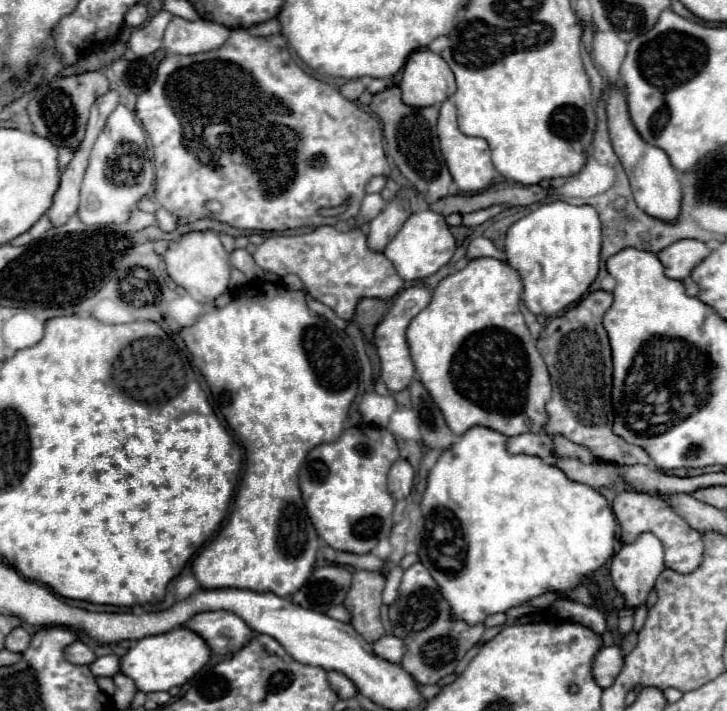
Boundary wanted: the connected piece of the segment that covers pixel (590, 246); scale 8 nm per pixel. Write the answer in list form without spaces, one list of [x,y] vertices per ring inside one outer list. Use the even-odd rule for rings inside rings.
[[[565,201],[543,203],[509,227],[505,251],[509,265],[517,269],[523,279],[525,307],[535,315],[557,315],[571,303],[579,301],[599,273],[599,215],[591,205],[571,205]]]

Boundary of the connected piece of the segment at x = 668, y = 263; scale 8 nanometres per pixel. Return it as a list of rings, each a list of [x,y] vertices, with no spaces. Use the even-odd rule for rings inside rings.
[[[679,239],[675,243],[671,243],[669,247],[665,247],[659,253],[659,259],[665,267],[665,275],[673,277],[673,279],[685,279],[691,275],[693,265],[697,265],[697,261],[705,259],[711,253],[711,249],[697,239]]]

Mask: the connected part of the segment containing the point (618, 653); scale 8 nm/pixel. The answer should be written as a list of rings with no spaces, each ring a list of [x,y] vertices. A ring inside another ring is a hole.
[[[615,643],[615,645],[603,647],[597,653],[597,661],[595,661],[595,667],[593,667],[593,677],[603,689],[607,689],[615,683],[623,665],[625,665],[625,653],[623,653],[621,645]]]

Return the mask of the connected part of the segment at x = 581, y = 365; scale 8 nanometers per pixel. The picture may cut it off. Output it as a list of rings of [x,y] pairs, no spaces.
[[[593,291],[587,297],[583,297],[577,305],[569,307],[563,315],[559,315],[547,323],[547,327],[543,329],[543,333],[537,341],[537,349],[545,359],[545,365],[549,369],[551,383],[553,383],[553,397],[547,401],[547,407],[545,407],[549,413],[549,425],[545,425],[545,433],[539,433],[539,435],[523,433],[523,435],[511,437],[509,439],[509,453],[529,453],[529,455],[539,455],[545,459],[553,453],[551,451],[553,449],[551,435],[561,433],[567,439],[571,439],[573,443],[589,447],[593,453],[597,453],[597,457],[605,457],[605,461],[615,461],[619,465],[637,465],[637,463],[649,465],[651,463],[651,457],[647,455],[647,451],[643,447],[631,445],[613,433],[615,415],[611,411],[611,397],[609,397],[609,389],[613,383],[613,359],[611,359],[609,337],[603,327],[603,315],[609,311],[611,303],[613,303],[611,293]]]

